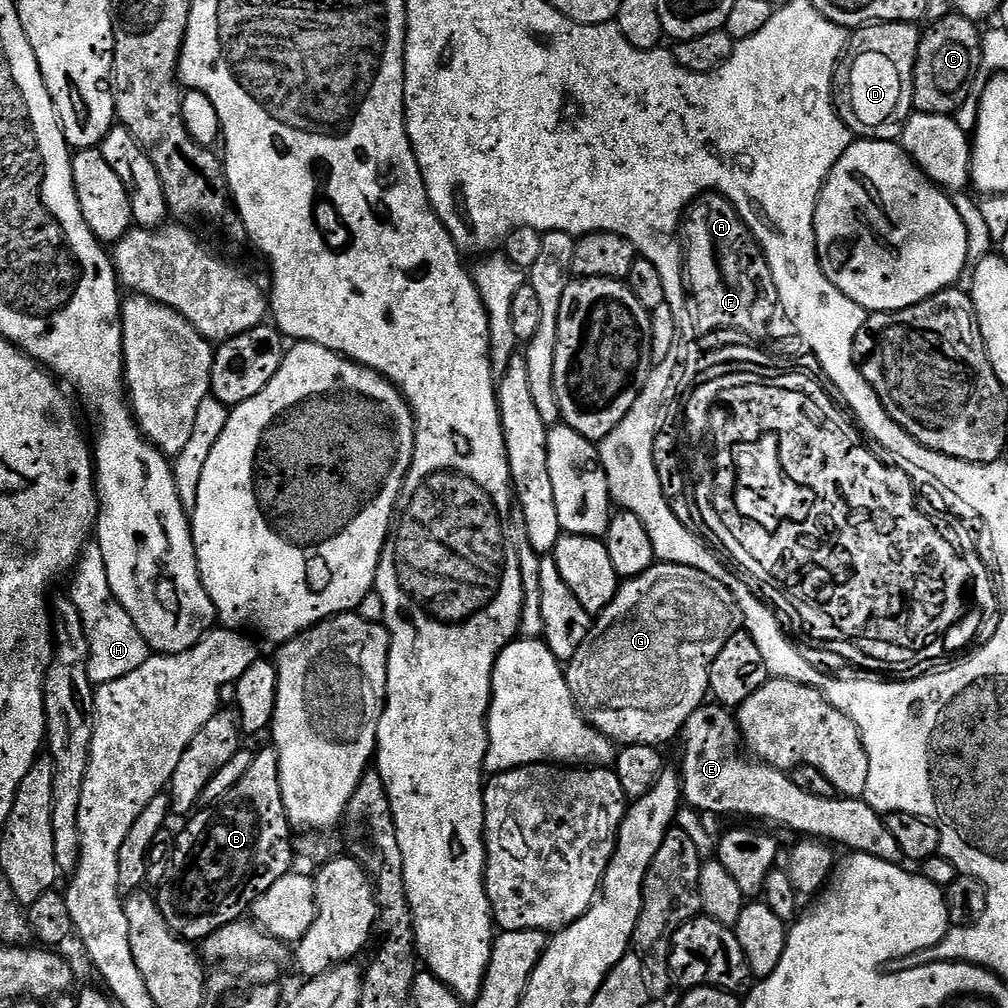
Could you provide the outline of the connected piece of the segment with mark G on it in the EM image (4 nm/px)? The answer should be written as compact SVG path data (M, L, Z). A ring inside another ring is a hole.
M657 562L651 568L646 569L641 576L625 579L617 587L616 596L610 602L610 606L606 606L606 610L595 617L592 629L588 631L586 642L582 642L578 654L574 654L574 658L567 661L566 664L570 694L576 699L576 706L580 709L584 719L609 740L619 742L621 745L655 744L664 746L667 740L672 740L675 736L677 739L683 733L684 723L690 718L690 714L694 714L705 703L704 695L707 697L710 692L708 667L712 665L714 658L718 658L718 650L722 650L722 646L726 646L726 642L730 642L730 638L735 632L741 631L741 628L740 607L736 604L734 594L730 594L730 590L721 580L710 578L710 574L702 574L702 570L690 566Z

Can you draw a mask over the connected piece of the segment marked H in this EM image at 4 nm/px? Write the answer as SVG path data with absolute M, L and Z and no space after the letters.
M95 542L85 544L80 551L71 580L72 604L80 615L79 627L88 639L88 677L92 685L99 686L126 678L126 674L134 674L134 670L148 660L150 649L146 638L138 634L134 618L126 614L114 590L110 590L110 578L106 578L106 558L102 558L102 550Z

